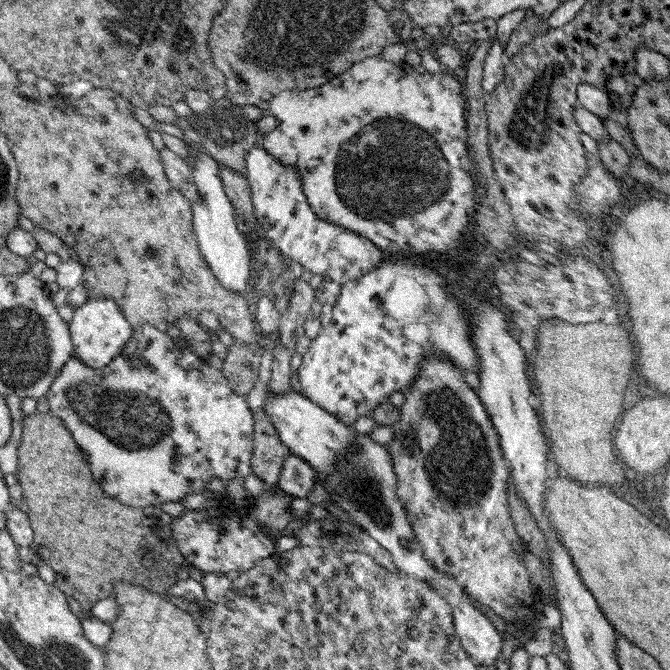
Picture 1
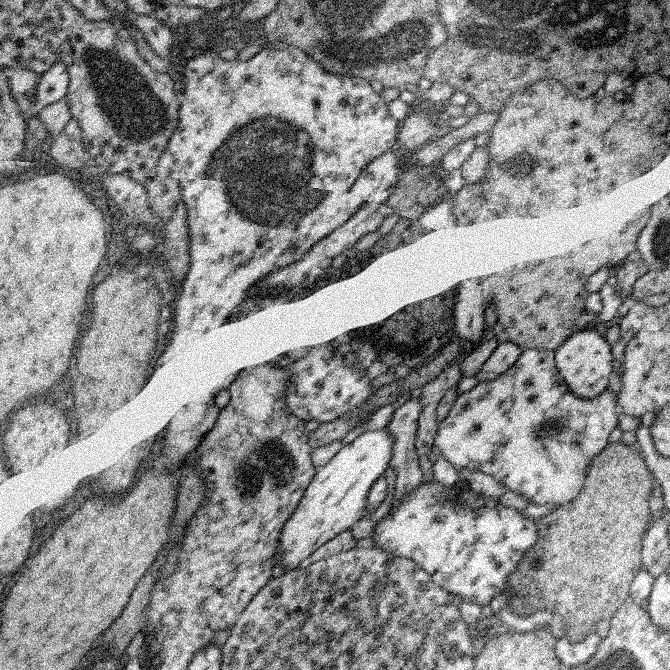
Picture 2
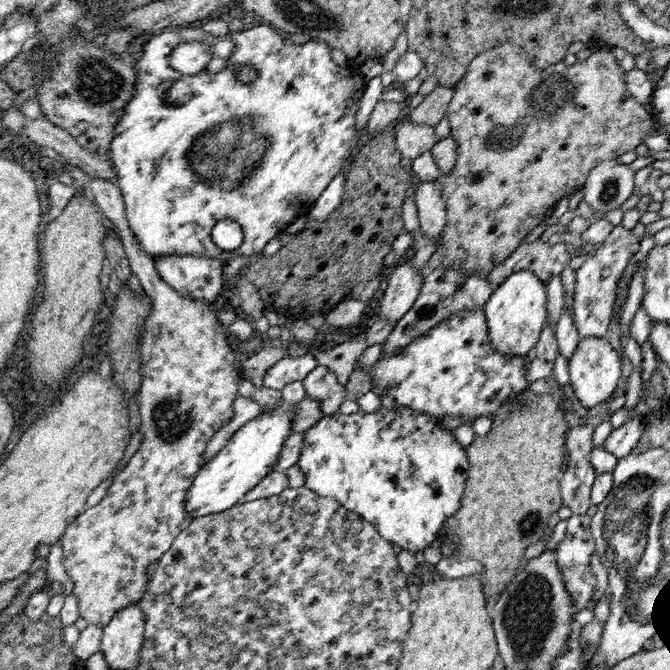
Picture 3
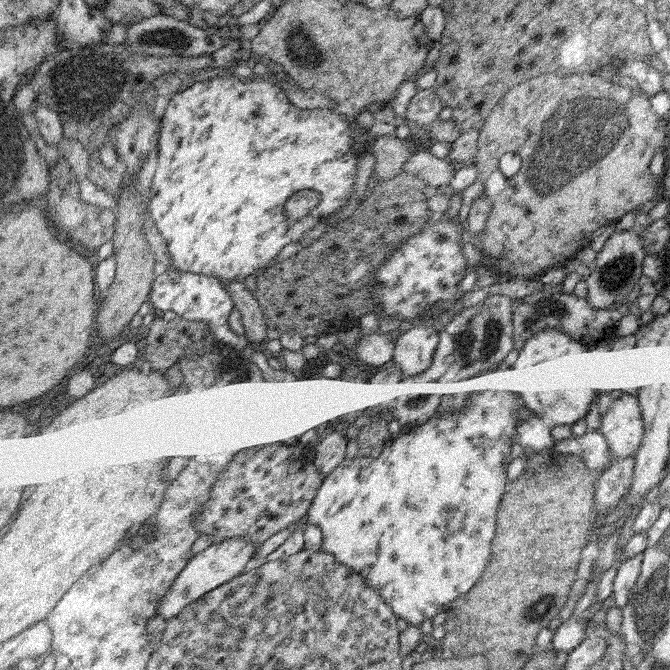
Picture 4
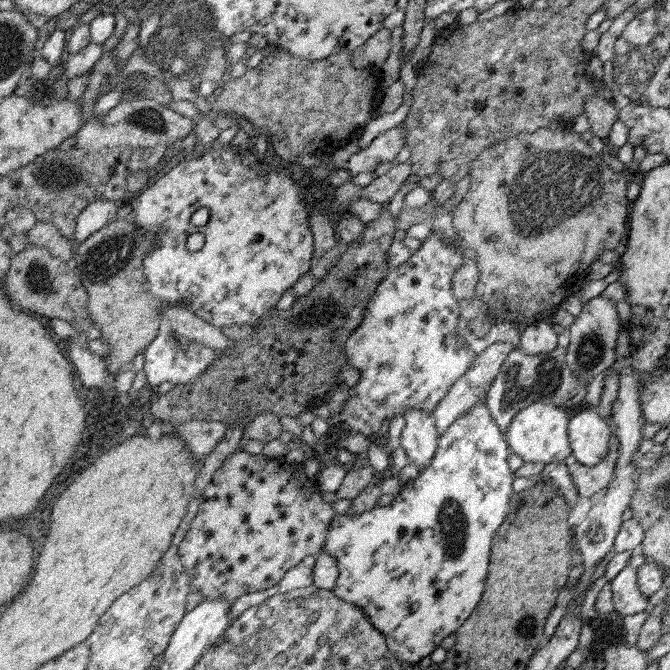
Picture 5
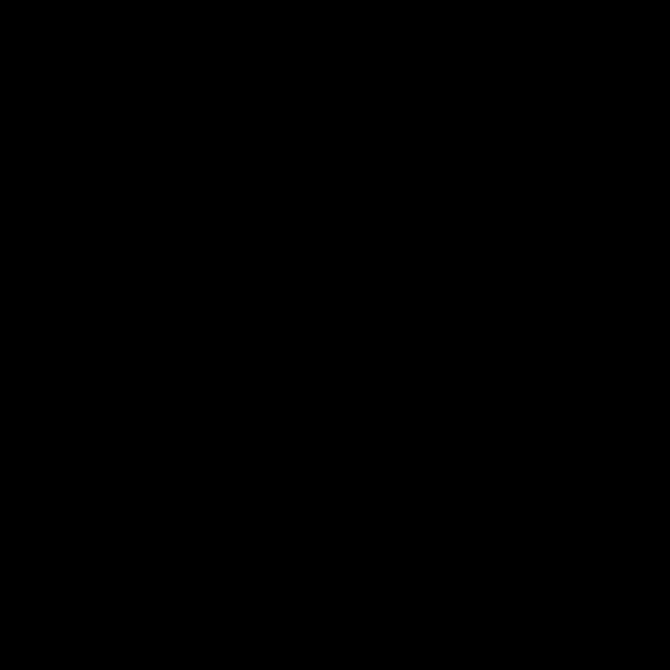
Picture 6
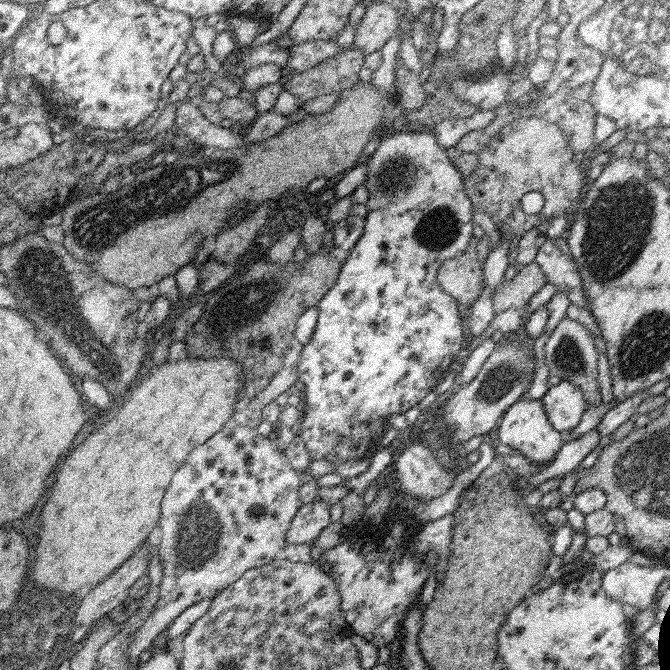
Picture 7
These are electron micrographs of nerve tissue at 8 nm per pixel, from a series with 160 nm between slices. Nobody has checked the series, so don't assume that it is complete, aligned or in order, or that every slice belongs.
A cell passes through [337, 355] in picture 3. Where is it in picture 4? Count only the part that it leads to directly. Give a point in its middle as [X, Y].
[330, 452]

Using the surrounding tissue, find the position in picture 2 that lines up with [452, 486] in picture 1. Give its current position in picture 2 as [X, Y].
[242, 514]

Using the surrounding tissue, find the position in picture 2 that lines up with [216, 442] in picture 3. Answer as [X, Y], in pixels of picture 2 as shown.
[285, 504]

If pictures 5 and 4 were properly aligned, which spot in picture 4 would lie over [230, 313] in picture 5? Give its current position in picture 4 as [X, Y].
[223, 253]

